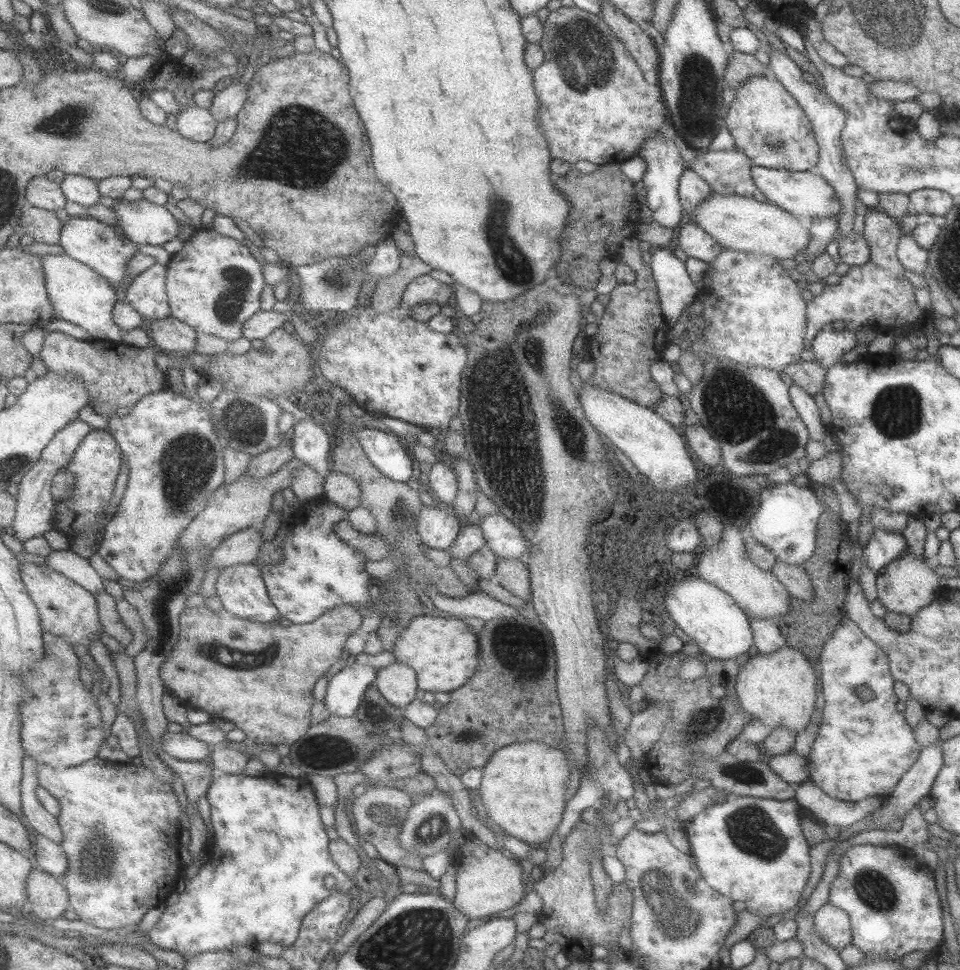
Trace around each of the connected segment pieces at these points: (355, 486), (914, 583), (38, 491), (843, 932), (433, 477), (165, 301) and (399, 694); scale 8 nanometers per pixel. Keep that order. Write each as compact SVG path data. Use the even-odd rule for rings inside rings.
M334 470L326 481L326 497L330 501L351 511L363 504L363 488L359 480Z
M907 548L896 560L883 566L877 574L877 599L896 614L908 614L911 618L925 606L928 606L943 588L942 576L927 563L926 557L910 553Z
M78 418L77 421L70 422L66 429L62 429L61 433L46 447L43 457L39 463L22 479L18 495L17 519L15 522L15 538L26 542L27 540L41 537L55 530L55 513L57 501L52 494L52 484L54 484L54 476L58 476L62 469L68 469L69 464L74 460L76 453L79 451L80 445L86 437L94 431L94 428Z
M829 903L824 904L813 916L816 932L830 946L841 950L850 944L852 938L851 920L845 910Z
M439 459L433 465L428 481L430 486L439 496L441 502L454 506L460 494L460 481L457 470L445 459Z
M155 264L133 281L123 299L146 318L168 318L173 314L168 293L168 274L169 265Z
M396 663L381 668L376 685L390 703L406 708L419 699L421 676L413 667Z

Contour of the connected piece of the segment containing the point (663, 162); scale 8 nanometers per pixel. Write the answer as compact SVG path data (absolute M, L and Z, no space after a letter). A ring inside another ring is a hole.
M658 134L642 144L637 156L644 158L646 167L648 167L646 174L642 176L642 184L648 194L646 205L652 210L653 222L658 222L658 224L671 229L682 226L687 221L687 213L681 206L678 188L680 176L685 170L685 160L682 158L678 146L667 135Z

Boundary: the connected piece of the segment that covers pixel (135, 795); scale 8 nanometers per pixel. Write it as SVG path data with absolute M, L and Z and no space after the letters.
M94 758L94 760L90 760L88 763L74 766L70 769L58 769L50 765L42 765L40 766L40 771L41 786L53 791L61 799L63 806L62 814L59 816L59 821L65 834L62 845L70 857L70 866L63 881L70 891L72 907L74 906L74 910L80 912L80 920L106 930L128 928L128 926L140 924L150 910L165 905L168 898L174 892L182 890L184 876L182 870L184 865L188 864L186 856L182 854L182 842L180 841L182 831L185 830L184 826L182 826L184 806L182 806L180 796L176 794L176 790L174 790L171 784L163 781L154 770L150 770L141 761L135 763L108 762L108 760L102 760L102 758Z

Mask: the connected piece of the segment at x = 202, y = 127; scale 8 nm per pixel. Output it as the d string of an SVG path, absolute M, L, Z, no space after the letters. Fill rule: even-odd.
M188 105L178 116L178 128L183 136L197 142L208 143L217 136L220 120L209 108Z

